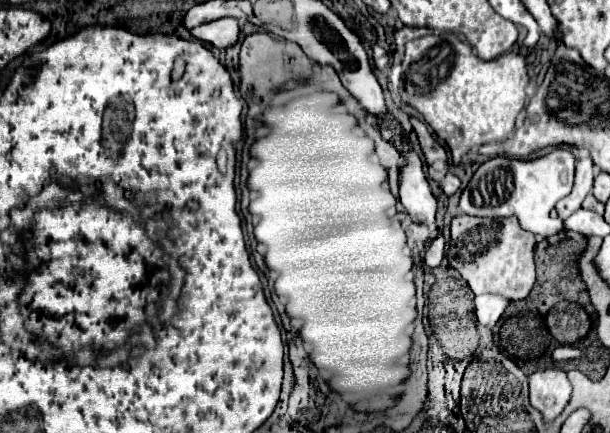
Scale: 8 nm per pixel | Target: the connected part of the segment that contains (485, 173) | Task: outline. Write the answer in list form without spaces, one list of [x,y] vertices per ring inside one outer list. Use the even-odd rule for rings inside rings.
[[[556,147],[552,153],[538,159],[510,159],[492,157],[484,161],[460,197],[460,213],[476,217],[510,217],[516,215],[526,231],[542,237],[555,235],[564,229],[560,218],[550,217],[554,205],[572,191],[574,155],[568,149]],[[480,195],[480,199],[478,199]]]

